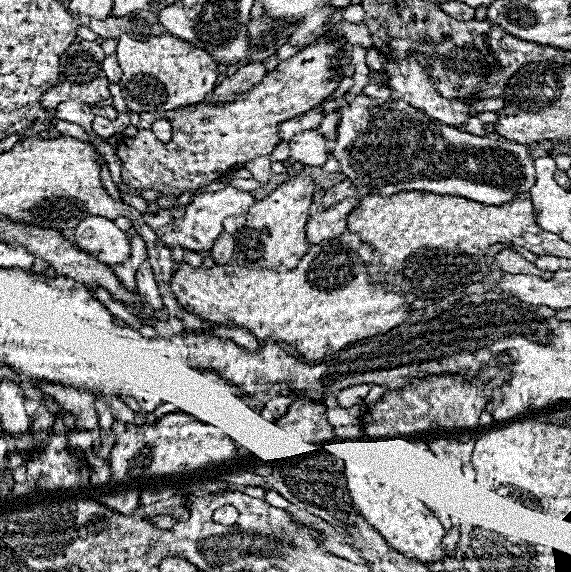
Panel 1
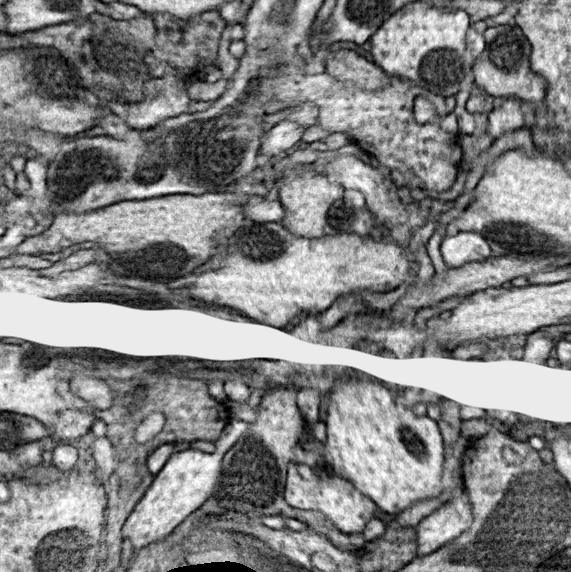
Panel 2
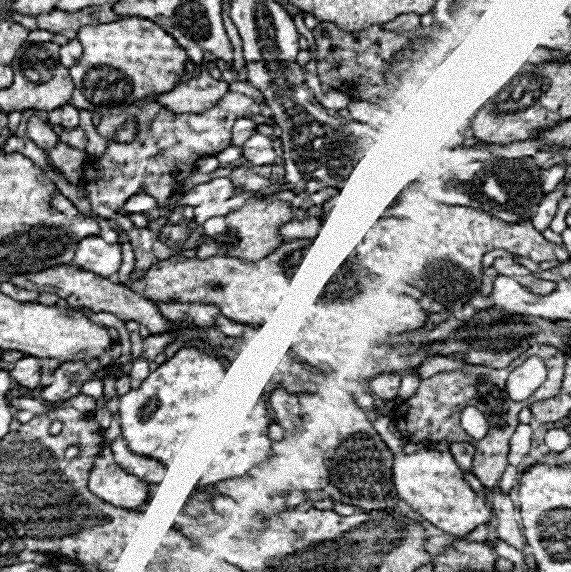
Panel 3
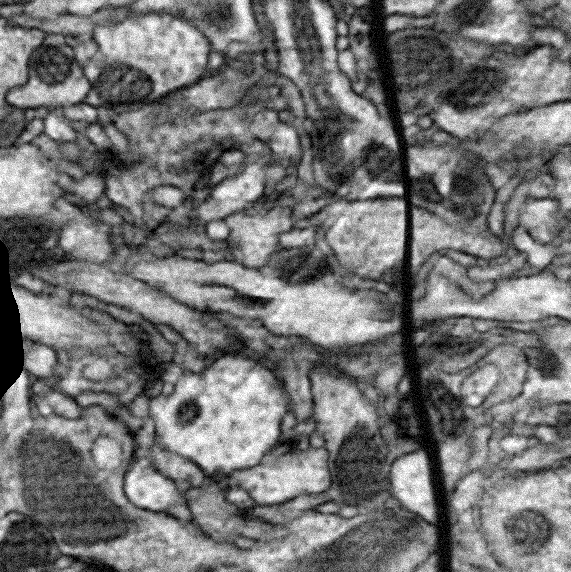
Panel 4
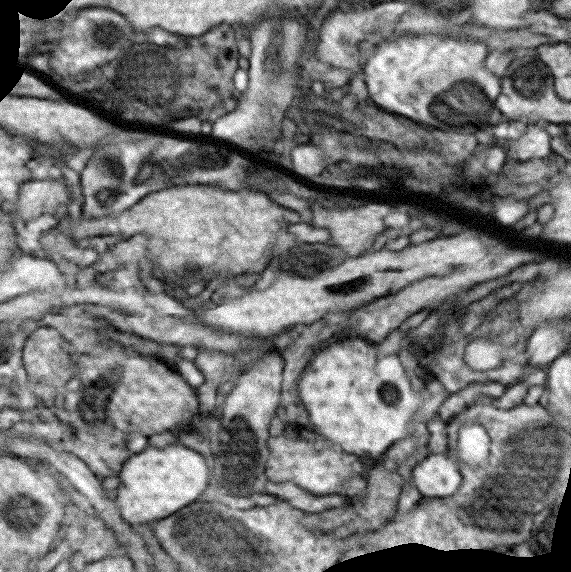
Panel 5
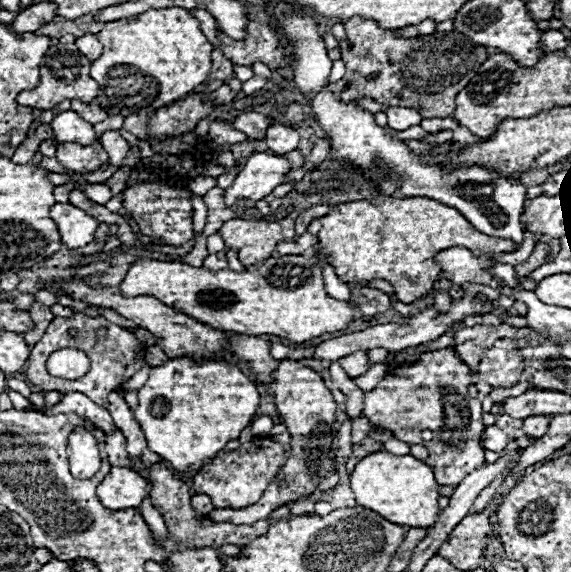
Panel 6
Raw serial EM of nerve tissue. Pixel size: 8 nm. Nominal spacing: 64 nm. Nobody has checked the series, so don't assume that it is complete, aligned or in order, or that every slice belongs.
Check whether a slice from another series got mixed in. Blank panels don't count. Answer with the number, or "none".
none

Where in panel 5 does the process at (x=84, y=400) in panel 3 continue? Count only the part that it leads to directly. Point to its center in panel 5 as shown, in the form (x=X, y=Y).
(x=492, y=390)

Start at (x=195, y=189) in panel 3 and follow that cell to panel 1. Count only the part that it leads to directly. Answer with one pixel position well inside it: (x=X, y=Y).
(x=193, y=228)

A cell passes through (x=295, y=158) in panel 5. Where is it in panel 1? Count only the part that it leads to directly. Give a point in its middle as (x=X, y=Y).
(x=308, y=147)

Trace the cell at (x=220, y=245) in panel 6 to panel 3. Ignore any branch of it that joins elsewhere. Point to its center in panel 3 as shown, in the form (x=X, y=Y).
(x=215, y=226)

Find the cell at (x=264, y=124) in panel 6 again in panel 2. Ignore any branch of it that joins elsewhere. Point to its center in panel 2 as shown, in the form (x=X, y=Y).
(x=304, y=113)

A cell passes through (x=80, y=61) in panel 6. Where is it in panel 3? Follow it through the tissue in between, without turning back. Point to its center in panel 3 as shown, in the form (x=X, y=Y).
(x=26, y=93)

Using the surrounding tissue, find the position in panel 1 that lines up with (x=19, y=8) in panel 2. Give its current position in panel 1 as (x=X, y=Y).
(x=558, y=26)

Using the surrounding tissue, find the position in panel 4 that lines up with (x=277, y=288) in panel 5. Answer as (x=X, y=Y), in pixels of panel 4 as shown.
(x=320, y=292)

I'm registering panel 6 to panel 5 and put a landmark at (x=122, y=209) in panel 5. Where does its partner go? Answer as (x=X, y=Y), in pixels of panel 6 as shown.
(x=481, y=226)

